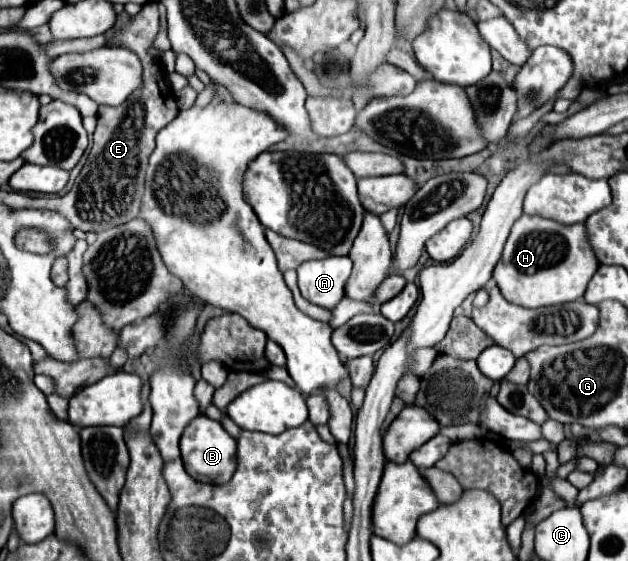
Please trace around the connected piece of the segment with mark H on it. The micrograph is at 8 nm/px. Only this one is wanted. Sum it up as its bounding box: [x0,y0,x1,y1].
[493,214,599,308]

